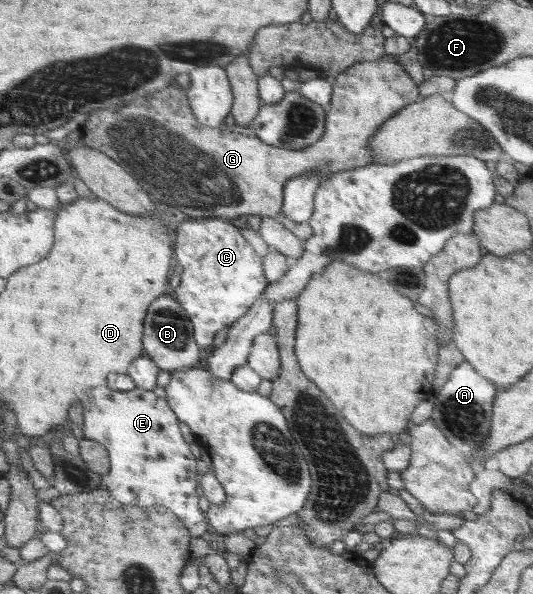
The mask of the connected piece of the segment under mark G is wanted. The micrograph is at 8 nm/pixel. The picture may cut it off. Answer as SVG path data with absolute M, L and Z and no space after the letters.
M390 56L375 62L362 62L336 76L331 86L332 94L326 112L326 130L318 142L302 150L286 150L266 144L249 127L236 124L218 127L200 124L189 104L188 93L180 92L178 86L162 88L154 96L144 96L132 100L126 108L102 109L88 116L88 121L80 128L80 141L85 146L98 149L106 156L114 158L122 168L127 169L151 198L170 204L188 214L192 219L220 218L235 220L242 215L258 215L276 218L284 206L285 185L295 177L310 174L326 174L328 177L338 172L365 167L372 164L369 140L399 111L416 103L420 93L414 80Z

